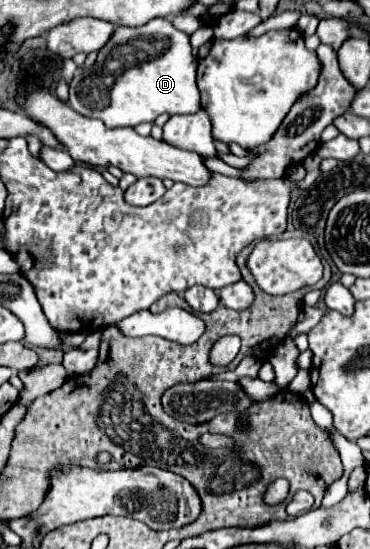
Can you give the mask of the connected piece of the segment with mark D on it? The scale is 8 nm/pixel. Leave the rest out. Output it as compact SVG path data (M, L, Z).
M157 17L141 27L117 27L109 43L99 51L93 67L85 67L75 73L69 85L69 103L79 115L101 119L107 127L135 127L143 121L153 123L161 113L197 113L201 109L201 103L195 73L197 57L191 53L189 35L175 29L169 19Z

